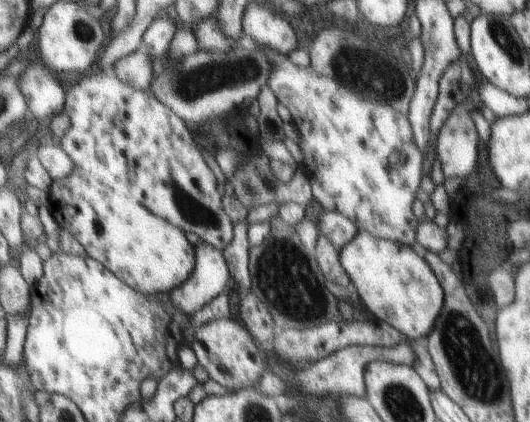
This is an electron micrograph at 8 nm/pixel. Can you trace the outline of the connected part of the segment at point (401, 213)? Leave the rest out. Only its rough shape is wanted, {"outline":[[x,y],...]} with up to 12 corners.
{"outline":[[282,53],[317,201],[416,244],[422,154],[406,114]]}

